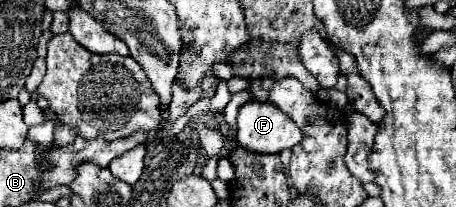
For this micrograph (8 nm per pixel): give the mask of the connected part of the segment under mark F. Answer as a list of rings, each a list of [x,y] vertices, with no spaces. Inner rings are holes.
[[[253,100],[239,108],[237,142],[245,150],[251,150],[257,154],[279,154],[285,148],[297,146],[301,142],[301,138],[303,138],[303,132],[297,128],[297,124],[271,102],[255,102]]]

